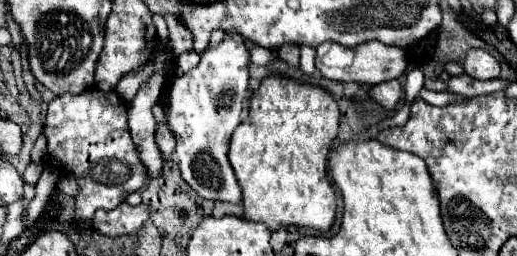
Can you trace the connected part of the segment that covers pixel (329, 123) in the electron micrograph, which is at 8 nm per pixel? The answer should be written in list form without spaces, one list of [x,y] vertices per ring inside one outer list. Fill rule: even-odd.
[[[281,75],[265,77],[255,95],[251,97],[249,115],[245,123],[241,123],[235,129],[229,147],[229,161],[243,189],[243,207],[245,207],[243,217],[261,221],[269,225],[271,231],[279,229],[281,225],[285,227],[299,225],[317,231],[329,231],[335,219],[337,199],[327,179],[325,167],[329,147],[337,137],[337,127],[339,127],[339,107],[327,89]]]

